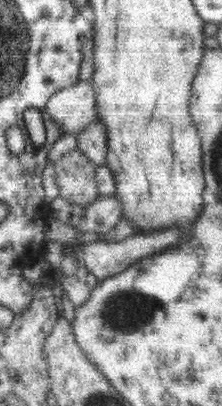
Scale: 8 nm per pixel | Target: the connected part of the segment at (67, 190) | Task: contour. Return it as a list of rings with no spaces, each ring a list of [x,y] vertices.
[[[80,149],[69,150],[53,165],[56,184],[66,202],[86,206],[101,195],[95,179],[97,165]]]

